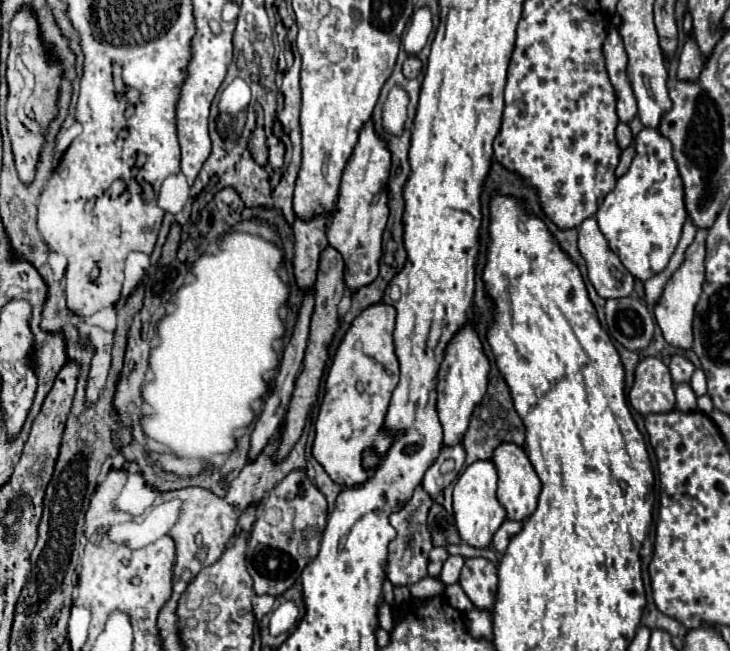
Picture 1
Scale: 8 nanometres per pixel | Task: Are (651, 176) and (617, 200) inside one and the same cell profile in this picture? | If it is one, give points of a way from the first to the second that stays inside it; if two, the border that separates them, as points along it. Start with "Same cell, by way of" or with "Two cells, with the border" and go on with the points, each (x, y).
Same cell, by way of (648, 178)

